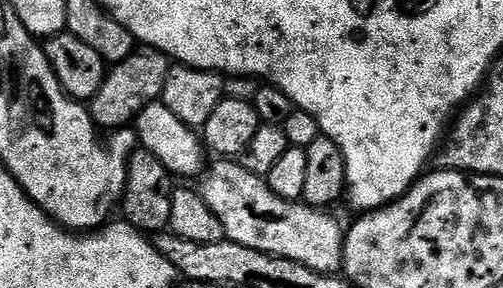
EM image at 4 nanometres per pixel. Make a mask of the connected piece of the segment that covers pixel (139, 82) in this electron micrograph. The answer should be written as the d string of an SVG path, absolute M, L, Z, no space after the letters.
M147 44L137 45L136 50L126 56L126 60L115 63L105 73L98 92L94 92L87 103L88 115L92 117L93 124L104 132L131 127L146 107L163 99L169 65L169 58L162 52Z

